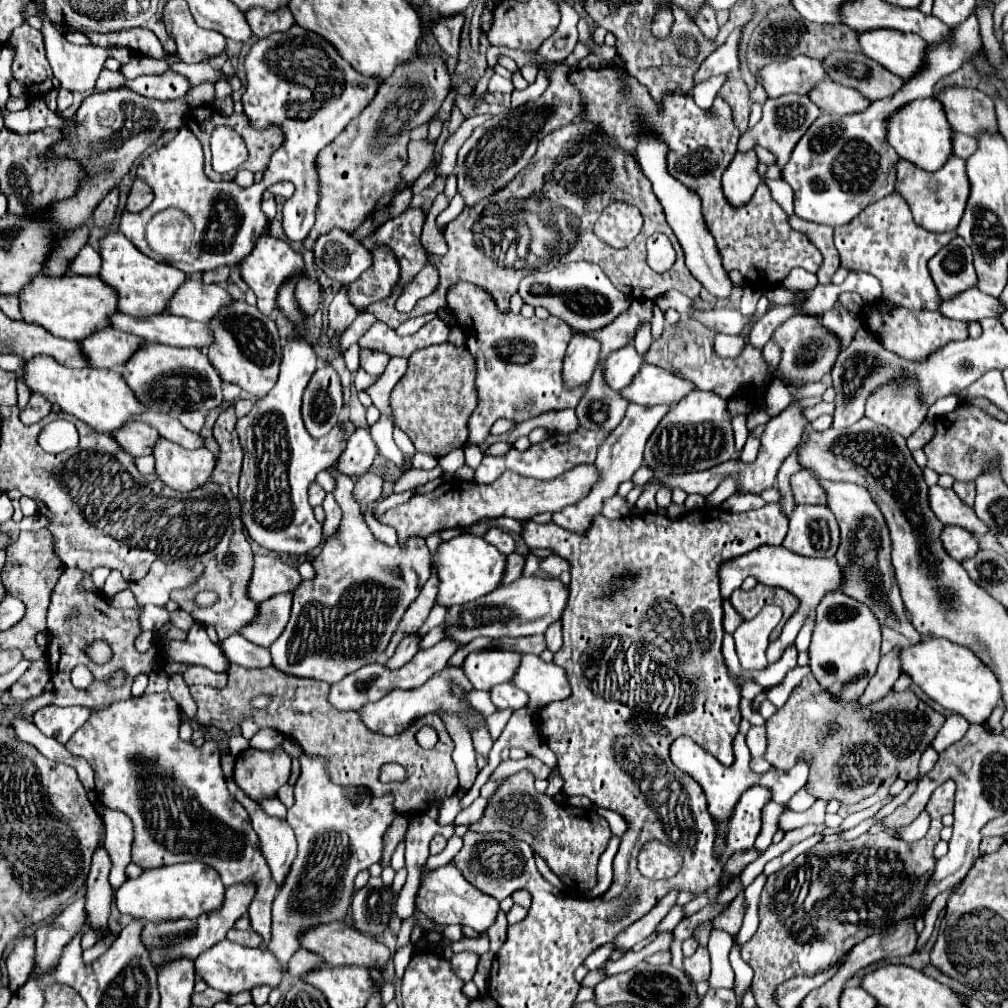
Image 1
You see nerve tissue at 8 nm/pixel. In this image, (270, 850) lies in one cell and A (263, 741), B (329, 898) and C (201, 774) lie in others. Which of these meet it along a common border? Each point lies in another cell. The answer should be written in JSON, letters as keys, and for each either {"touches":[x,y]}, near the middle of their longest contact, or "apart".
{"A":"apart","B":{"touches":[296,852]},"C":{"touches":[254,831]}}

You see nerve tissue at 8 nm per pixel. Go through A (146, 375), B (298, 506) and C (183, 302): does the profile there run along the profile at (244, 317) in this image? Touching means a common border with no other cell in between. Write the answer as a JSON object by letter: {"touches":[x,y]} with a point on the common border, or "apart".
{"A":{"touches":[213,366]},"B":{"touches":[278,374]},"C":{"touches":[221,312]}}

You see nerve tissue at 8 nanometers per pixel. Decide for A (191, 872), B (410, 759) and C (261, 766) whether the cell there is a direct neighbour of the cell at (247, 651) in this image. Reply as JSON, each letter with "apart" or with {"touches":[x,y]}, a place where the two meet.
{"A":"apart","B":{"touches":[251,668]},"C":"apart"}

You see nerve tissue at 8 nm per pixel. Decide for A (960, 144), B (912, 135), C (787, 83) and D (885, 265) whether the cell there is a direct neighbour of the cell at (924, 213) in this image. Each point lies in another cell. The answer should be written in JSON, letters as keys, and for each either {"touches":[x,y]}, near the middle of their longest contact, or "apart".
{"A":{"touches":[959,157]},"B":{"touches":[923,169]},"C":"apart","D":{"touches":[913,217]}}

